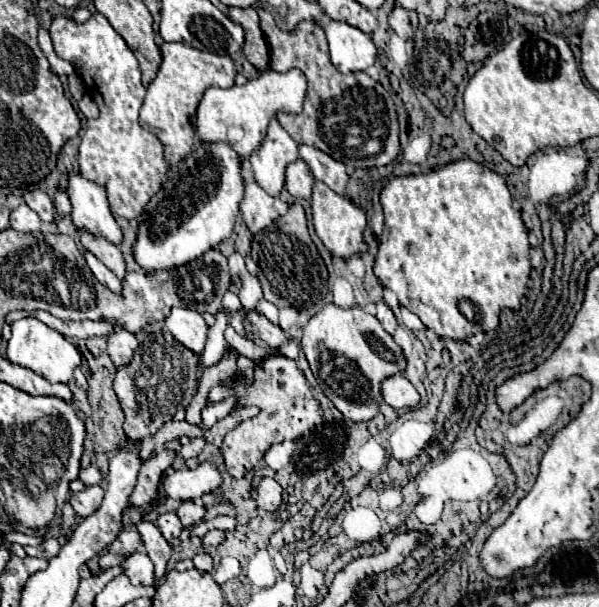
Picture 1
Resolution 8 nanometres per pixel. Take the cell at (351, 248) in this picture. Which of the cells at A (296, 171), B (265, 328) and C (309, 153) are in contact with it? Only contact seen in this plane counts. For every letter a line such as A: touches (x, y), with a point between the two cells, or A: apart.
A: touches (312, 189)
B: apart
C: touches (331, 188)

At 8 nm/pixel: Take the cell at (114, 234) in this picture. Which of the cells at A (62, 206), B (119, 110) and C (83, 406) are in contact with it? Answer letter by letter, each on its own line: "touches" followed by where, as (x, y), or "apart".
A: touches (69, 201)
B: touches (102, 186)
C: apart

